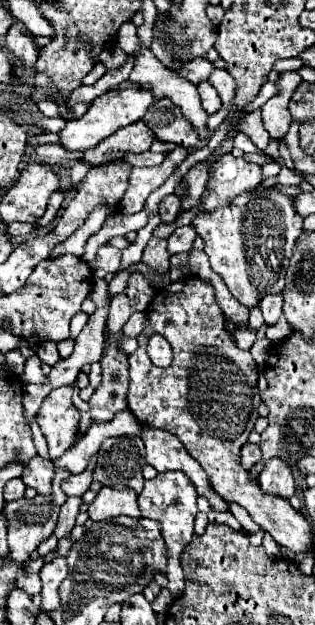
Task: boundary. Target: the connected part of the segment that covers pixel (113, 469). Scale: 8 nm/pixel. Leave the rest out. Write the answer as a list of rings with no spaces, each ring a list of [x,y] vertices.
[[[111,437],[103,441],[97,453],[93,481],[111,489],[135,489],[141,493],[145,463],[145,443],[141,437]]]

